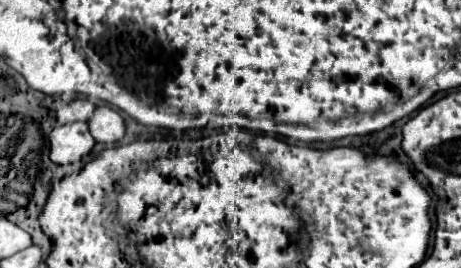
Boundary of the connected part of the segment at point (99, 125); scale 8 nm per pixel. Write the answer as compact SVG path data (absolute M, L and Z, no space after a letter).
M97 107L93 119L89 121L89 129L95 141L107 145L115 145L125 137L125 123L111 107Z

